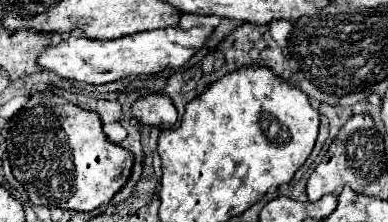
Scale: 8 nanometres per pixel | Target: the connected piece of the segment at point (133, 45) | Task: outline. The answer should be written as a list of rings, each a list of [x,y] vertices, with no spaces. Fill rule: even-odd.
[[[169,26],[161,30],[137,32],[135,36],[123,36],[117,40],[89,40],[89,38],[69,38],[57,46],[47,48],[39,56],[39,66],[43,70],[51,70],[63,78],[79,80],[87,84],[109,84],[123,80],[127,76],[153,76],[167,68],[185,66],[193,54],[197,54],[213,34],[213,26],[193,26],[183,30],[179,26]]]

